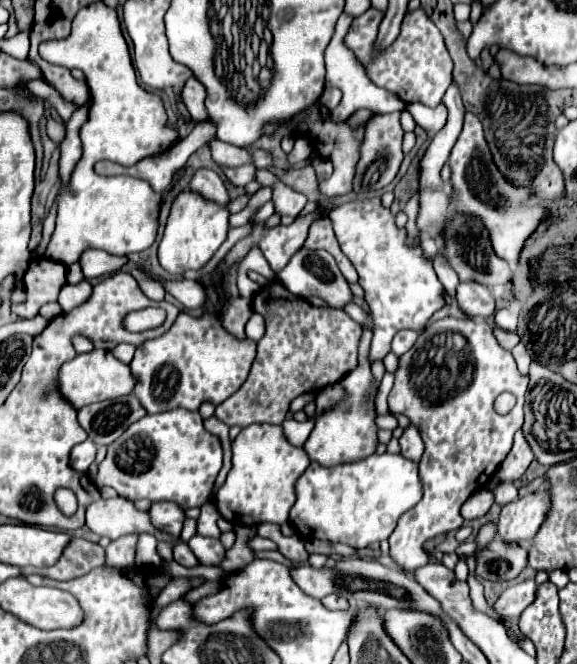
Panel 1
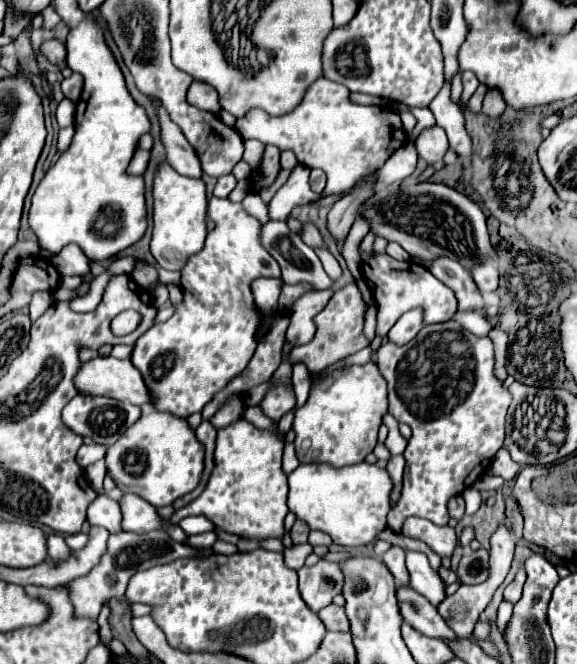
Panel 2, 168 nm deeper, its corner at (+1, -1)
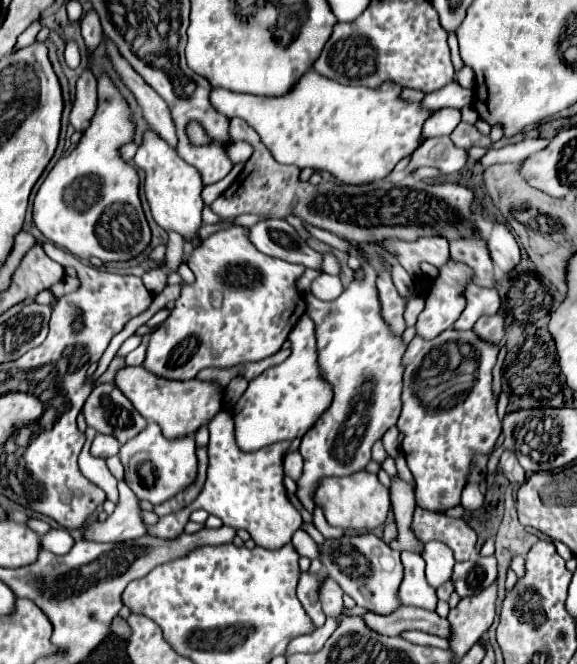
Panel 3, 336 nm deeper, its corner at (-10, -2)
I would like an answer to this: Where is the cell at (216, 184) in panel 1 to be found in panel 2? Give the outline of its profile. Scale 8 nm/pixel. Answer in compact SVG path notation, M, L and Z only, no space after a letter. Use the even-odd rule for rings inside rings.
M163 108L159 110L159 122L161 122L163 144L167 148L167 162L173 166L173 170L177 170L183 176L201 178L203 170L201 170L201 162L199 162L193 146L189 146L187 138L181 134L179 126L175 126L169 120L169 116Z

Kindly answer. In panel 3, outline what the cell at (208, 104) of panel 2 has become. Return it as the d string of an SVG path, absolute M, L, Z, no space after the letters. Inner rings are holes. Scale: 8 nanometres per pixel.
M314 69L306 71L288 91L288 95L280 97L256 97L248 93L234 93L228 89L212 89L210 101L216 111L226 115L228 119L240 117L248 121L248 125L260 135L262 143L272 151L272 157L282 165L296 165L300 169L314 167L330 173L342 183L362 185L386 179L396 163L414 153L414 149L422 143L422 125L434 113L432 109L422 109L422 103L412 103L400 97L402 89L396 83L382 83L376 89L370 87L352 87L342 85Z

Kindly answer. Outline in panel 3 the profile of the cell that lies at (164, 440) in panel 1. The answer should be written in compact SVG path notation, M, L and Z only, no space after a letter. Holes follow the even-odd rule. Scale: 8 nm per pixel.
M150 423L134 439L130 439L120 449L120 459L124 463L124 479L138 499L146 499L152 505L172 499L178 491L188 487L196 479L196 445L194 437L166 439L156 423Z

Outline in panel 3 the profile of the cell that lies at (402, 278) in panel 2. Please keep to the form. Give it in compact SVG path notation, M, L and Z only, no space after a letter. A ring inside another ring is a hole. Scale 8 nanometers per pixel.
M468 285L466 287L466 309L460 315L460 319L454 323L454 329L458 331L468 331L474 327L476 319L484 317L484 315L494 315L500 309L500 299L496 289L486 289L486 287L478 287L478 285Z

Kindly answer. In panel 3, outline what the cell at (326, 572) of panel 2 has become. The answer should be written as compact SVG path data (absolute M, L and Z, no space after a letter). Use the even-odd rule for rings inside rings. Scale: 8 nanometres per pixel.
M302 573L300 583L298 583L298 599L306 611L306 615L312 619L312 625L318 629L324 625L326 617L322 613L320 601L318 601L318 585L322 583L324 573Z

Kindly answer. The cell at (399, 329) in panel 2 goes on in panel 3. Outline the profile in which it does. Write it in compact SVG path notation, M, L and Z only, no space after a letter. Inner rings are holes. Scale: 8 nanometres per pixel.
M448 259L448 263L440 269L440 275L434 279L434 287L426 295L424 311L418 315L418 335L434 339L454 325L466 307L464 289L472 283L472 275L474 271L468 269L468 265Z

